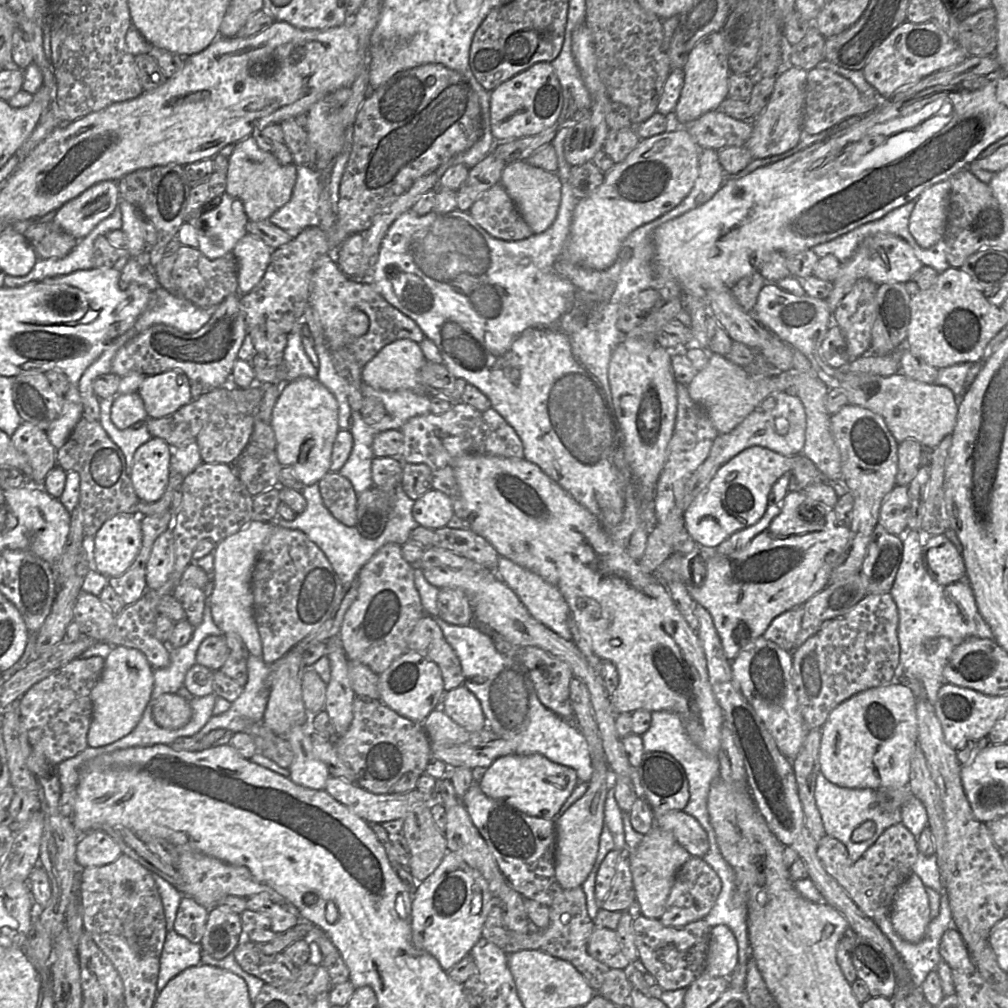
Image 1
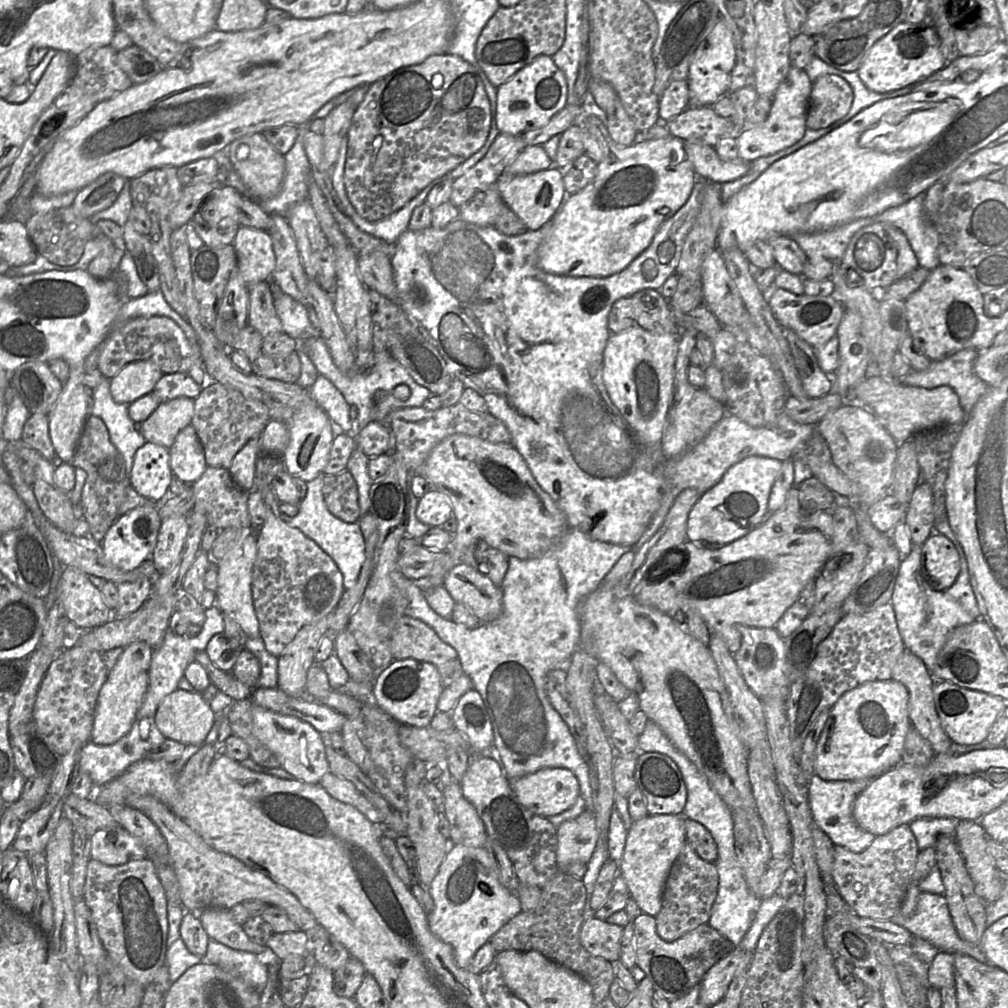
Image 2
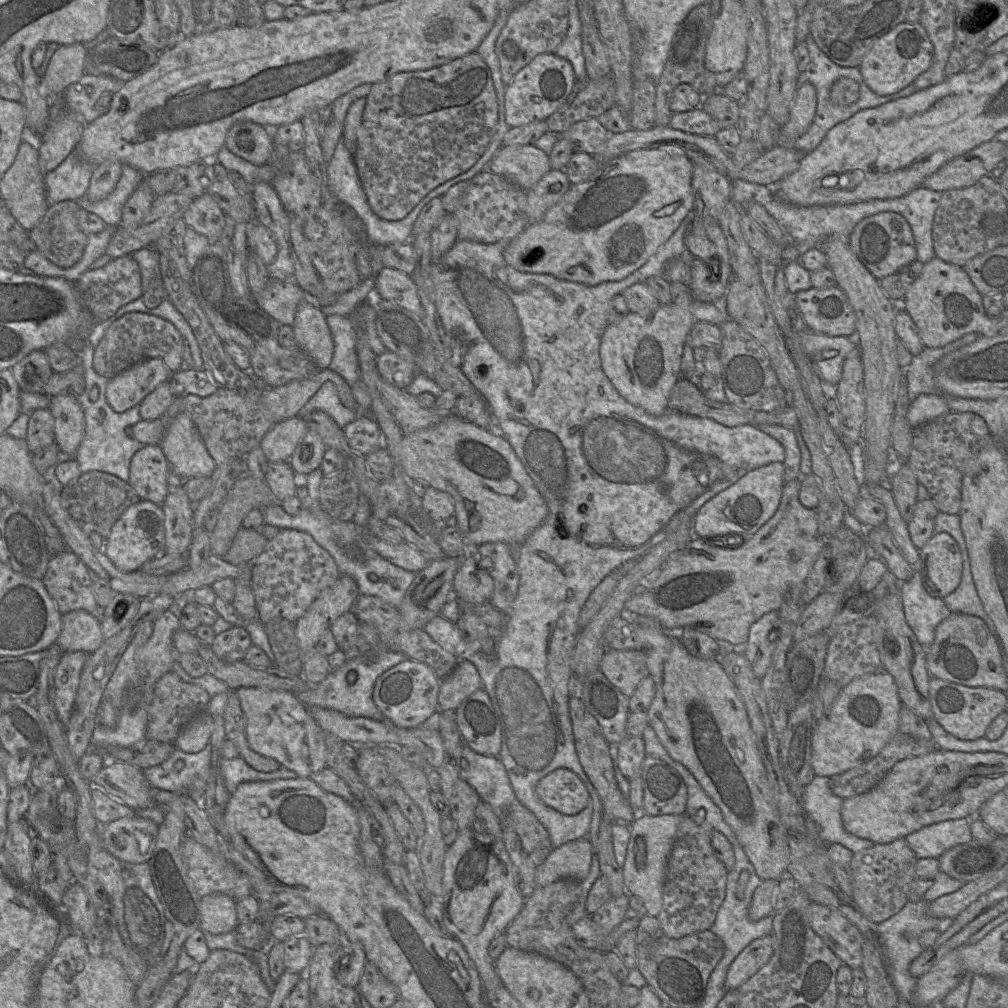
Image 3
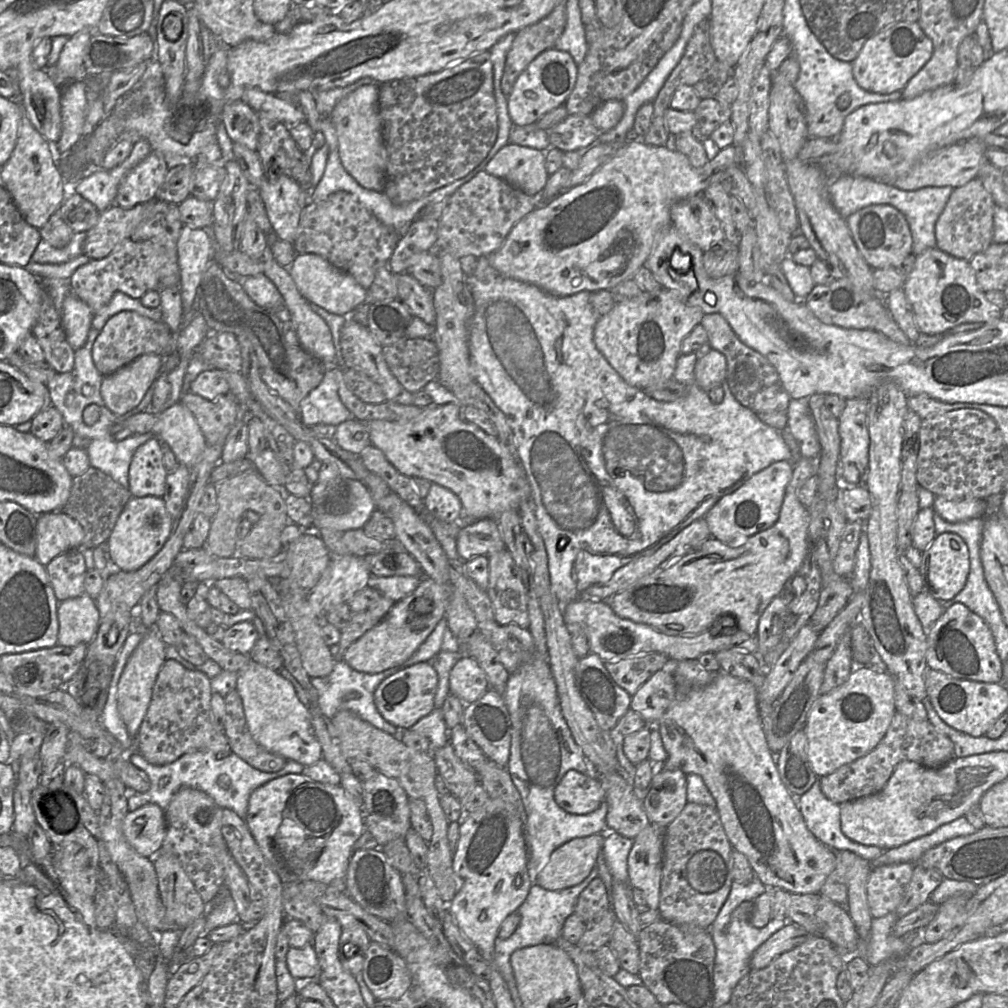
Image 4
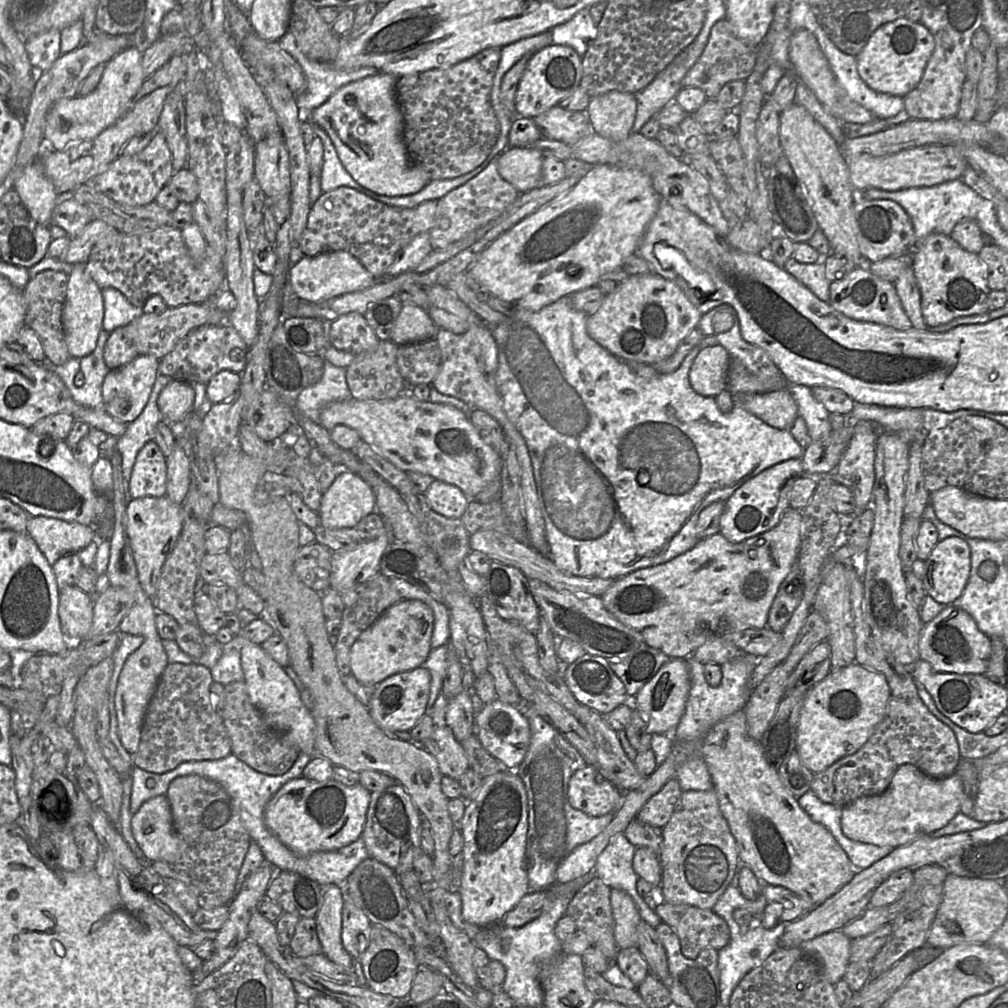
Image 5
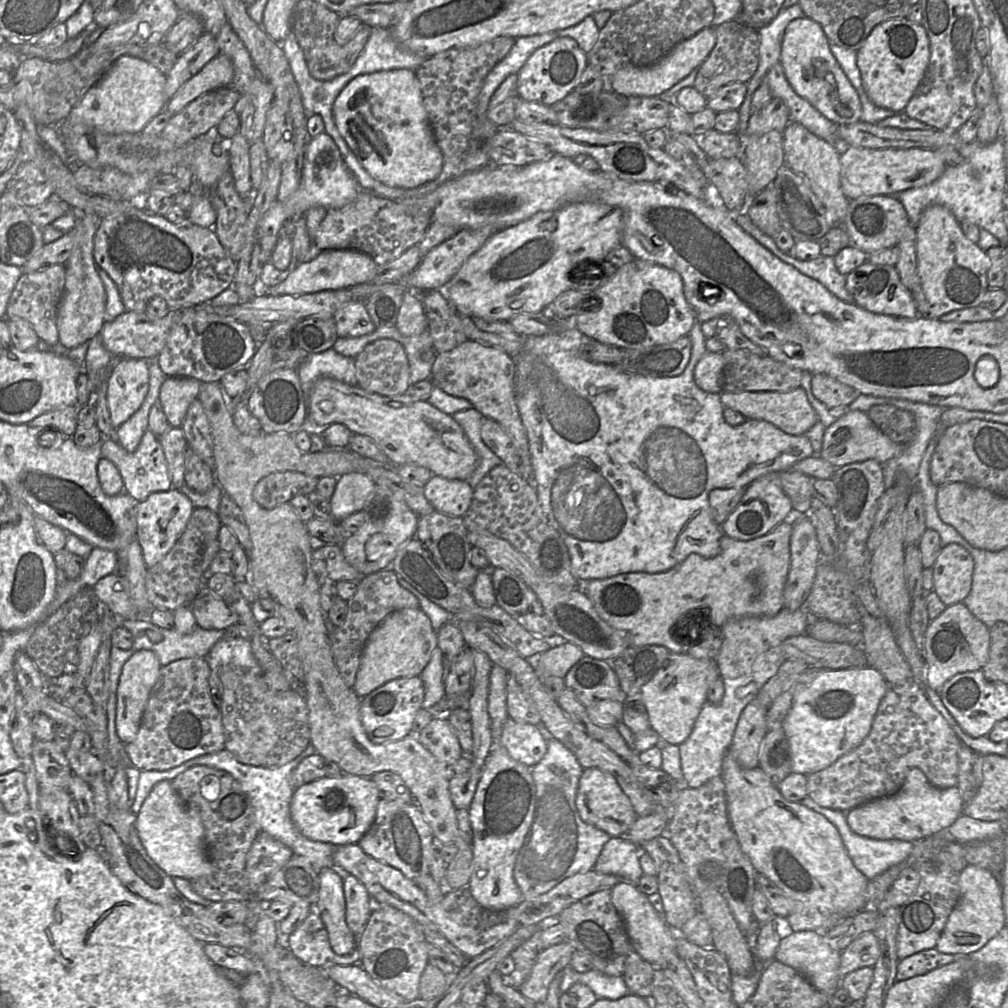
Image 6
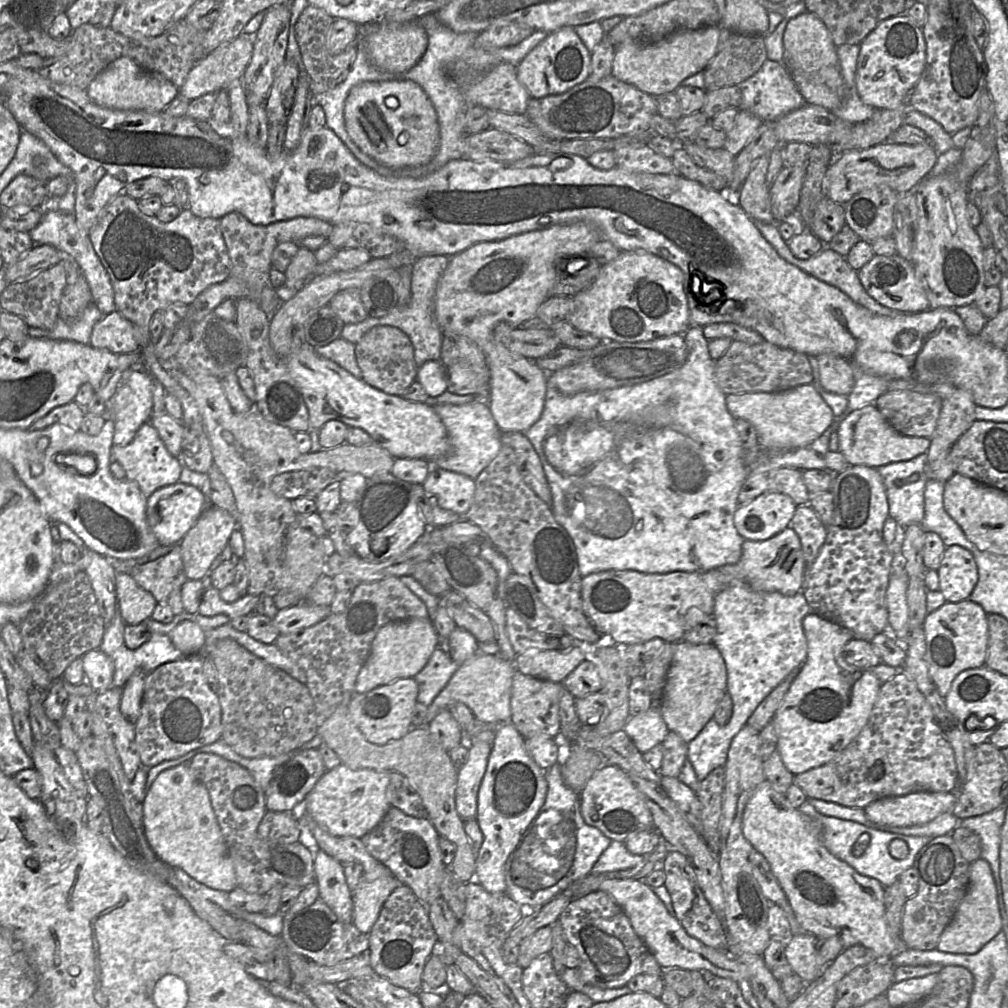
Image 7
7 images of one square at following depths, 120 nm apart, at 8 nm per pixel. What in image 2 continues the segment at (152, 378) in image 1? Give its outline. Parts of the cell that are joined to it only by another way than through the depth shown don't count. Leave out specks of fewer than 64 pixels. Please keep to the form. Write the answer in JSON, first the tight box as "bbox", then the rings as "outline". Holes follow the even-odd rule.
{"bbox":[152,372,202,403],"outline":[[[175,372],[163,374],[152,392],[162,403],[181,396],[195,399],[200,395],[202,388],[187,373]]]}

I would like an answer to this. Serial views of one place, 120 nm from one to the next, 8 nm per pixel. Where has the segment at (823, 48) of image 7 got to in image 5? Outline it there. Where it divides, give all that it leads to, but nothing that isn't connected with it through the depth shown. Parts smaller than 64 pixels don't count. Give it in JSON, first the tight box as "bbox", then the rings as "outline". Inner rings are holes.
{"bbox":[789,29,875,123],"outline":[[[806,29],[795,30],[790,38],[789,60],[799,82],[805,84],[816,96],[824,110],[842,123],[869,123],[875,118],[860,104],[852,101],[837,82],[829,62],[815,36]]]}

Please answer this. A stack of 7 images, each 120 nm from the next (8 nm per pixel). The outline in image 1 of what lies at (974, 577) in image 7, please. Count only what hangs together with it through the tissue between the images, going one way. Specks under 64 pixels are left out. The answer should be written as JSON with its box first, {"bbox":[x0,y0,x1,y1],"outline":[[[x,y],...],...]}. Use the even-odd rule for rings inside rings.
{"bbox":[922,535,966,585],"outline":[[[933,535],[922,541],[922,560],[930,577],[941,585],[966,580],[962,554],[944,535]]]}

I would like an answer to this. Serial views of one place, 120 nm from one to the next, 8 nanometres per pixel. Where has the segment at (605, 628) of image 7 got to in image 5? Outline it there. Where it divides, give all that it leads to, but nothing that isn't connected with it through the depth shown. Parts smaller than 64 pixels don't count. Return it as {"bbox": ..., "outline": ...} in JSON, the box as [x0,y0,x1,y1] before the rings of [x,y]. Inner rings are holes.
{"bbox":[600,507,803,658],"outline":[[[789,507],[782,515],[779,523],[760,535],[748,538],[740,543],[732,543],[728,541],[722,534],[716,533],[706,539],[700,540],[692,549],[678,555],[666,563],[659,564],[652,567],[642,568],[636,570],[626,576],[614,580],[609,589],[600,597],[604,607],[615,618],[617,618],[624,625],[641,633],[644,643],[652,648],[661,650],[670,658],[687,658],[701,646],[707,639],[714,637],[721,631],[728,630],[743,630],[746,628],[763,628],[767,625],[768,613],[777,594],[777,591],[790,572],[792,566],[796,563],[798,550],[802,540],[803,529],[803,512]]]}

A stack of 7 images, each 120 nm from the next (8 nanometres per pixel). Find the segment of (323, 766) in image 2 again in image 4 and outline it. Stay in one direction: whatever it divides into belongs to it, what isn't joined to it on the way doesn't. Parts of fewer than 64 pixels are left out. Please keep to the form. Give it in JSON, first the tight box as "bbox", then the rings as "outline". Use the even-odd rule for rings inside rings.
{"bbox":[236,659,323,767],"outline":[[[249,659],[248,664],[238,672],[236,690],[243,703],[249,732],[259,745],[305,767],[323,758],[309,711],[298,699],[292,684],[278,671]]]}

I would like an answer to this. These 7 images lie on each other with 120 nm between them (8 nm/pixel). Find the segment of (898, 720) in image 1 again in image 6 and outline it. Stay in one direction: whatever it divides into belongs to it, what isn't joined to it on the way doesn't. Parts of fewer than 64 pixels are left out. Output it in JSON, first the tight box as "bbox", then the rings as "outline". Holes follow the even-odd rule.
{"bbox":[783,666,888,776],"outline":[[[868,666],[819,671],[817,677],[795,695],[783,721],[783,729],[790,747],[791,771],[805,776],[822,771],[860,746],[871,731],[887,689],[888,682],[884,676]]]}

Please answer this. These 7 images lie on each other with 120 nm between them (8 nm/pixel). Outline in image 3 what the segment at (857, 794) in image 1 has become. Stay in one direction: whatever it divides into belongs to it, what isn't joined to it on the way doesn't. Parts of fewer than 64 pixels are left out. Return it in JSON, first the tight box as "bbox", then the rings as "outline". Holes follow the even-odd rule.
{"bbox":[804,775,874,854],"outline":[[[815,775],[812,782],[804,789],[804,809],[817,826],[819,837],[824,843],[840,844],[854,854],[873,847],[874,842],[854,836],[845,830],[841,816],[843,800],[832,792],[830,778],[827,777]]]}

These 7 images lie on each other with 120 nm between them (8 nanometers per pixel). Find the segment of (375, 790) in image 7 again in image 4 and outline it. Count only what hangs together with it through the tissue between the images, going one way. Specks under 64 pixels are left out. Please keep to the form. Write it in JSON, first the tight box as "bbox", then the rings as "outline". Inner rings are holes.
{"bbox":[245,774,365,892],"outline":[[[287,774],[285,776],[273,779],[258,787],[251,793],[245,822],[257,845],[259,846],[265,860],[278,874],[283,884],[315,881],[325,884],[330,889],[338,889],[345,892],[345,878],[348,871],[350,858],[354,852],[354,845],[356,841],[361,837],[365,830],[365,822],[363,808],[347,795],[341,785],[329,785],[315,782],[302,774]]]}

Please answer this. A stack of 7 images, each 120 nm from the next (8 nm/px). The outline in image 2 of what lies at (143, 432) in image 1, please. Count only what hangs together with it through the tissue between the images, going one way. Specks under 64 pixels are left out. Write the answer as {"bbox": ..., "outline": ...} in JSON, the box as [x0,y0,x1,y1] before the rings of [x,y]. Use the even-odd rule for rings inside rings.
{"bbox":[90,377,146,478],"outline":[[[102,377],[93,389],[90,414],[99,417],[107,427],[112,444],[121,453],[127,476],[130,478],[133,458],[137,449],[146,443],[143,435],[134,428],[127,403],[117,403],[110,393],[110,379]]]}

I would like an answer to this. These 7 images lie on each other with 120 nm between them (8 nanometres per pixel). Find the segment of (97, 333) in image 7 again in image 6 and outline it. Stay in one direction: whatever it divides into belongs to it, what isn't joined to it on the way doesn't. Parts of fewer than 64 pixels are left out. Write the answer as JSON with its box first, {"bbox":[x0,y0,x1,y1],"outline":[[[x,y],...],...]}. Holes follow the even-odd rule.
{"bbox":[100,309,183,360],"outline":[[[171,309],[167,315],[150,319],[146,312],[125,311],[113,321],[105,321],[100,335],[104,347],[115,357],[156,360],[164,348],[171,327],[182,317],[183,310]]]}

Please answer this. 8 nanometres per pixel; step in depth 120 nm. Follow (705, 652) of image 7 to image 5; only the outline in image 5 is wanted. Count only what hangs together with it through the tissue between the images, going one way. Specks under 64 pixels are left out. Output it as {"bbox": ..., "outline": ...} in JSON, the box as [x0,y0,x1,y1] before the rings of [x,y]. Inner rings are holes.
{"bbox":[631,658,690,734],"outline":[[[671,658],[660,667],[655,676],[647,682],[631,699],[647,719],[648,731],[651,734],[669,734],[678,726],[686,707],[690,690],[690,675],[685,658]]]}

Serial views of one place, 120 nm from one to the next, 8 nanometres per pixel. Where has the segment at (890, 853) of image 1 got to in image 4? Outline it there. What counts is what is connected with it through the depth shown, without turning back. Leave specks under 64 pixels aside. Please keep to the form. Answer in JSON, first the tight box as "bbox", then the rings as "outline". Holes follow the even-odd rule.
{"bbox":[866,862,914,918],"outline":[[[903,862],[872,867],[866,884],[866,895],[873,918],[895,912],[910,883],[914,866],[914,863]]]}

